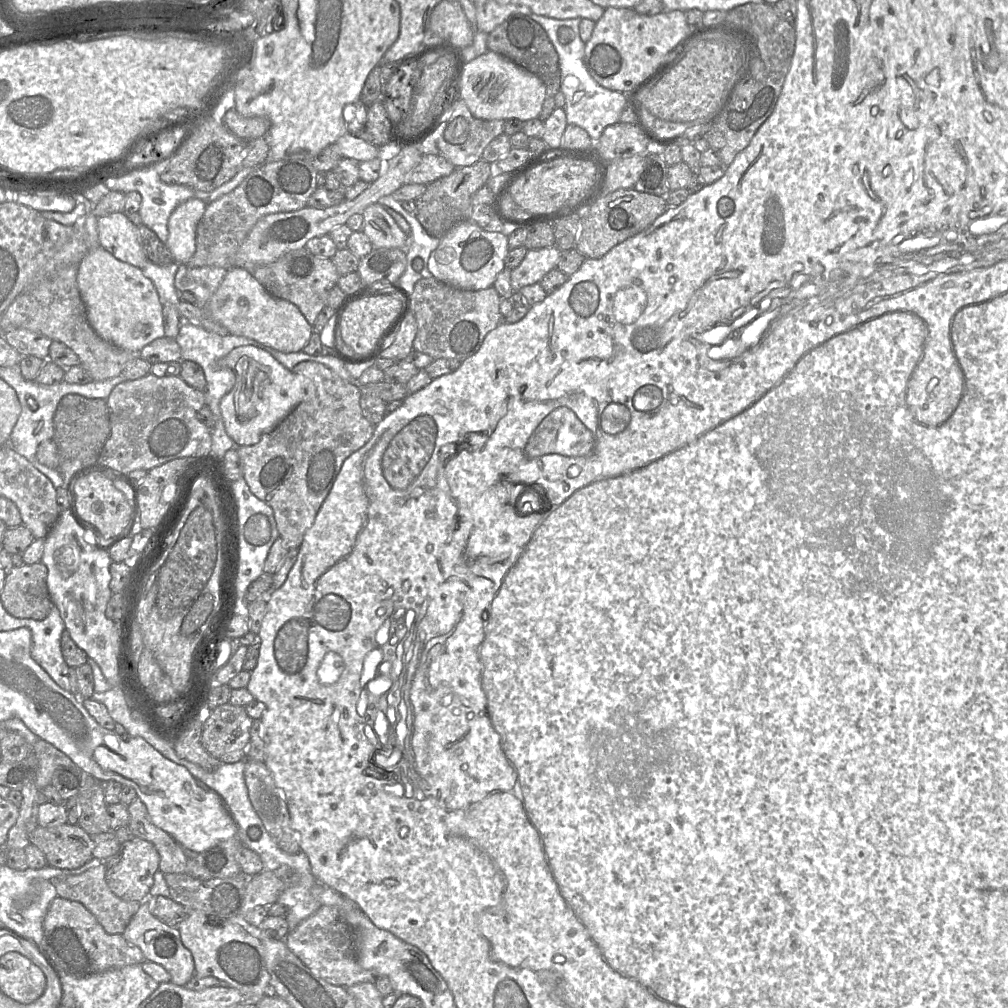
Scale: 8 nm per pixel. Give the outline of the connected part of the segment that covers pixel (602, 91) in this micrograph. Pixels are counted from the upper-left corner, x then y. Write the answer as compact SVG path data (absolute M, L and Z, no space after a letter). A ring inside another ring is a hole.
M537 14L529 16L546 31L557 51L561 72L560 91L565 97L567 123L586 130L596 143L608 126L620 121L620 116L627 107L626 94L604 88L589 74L584 63L585 43L579 33L579 24L583 18L560 20Z

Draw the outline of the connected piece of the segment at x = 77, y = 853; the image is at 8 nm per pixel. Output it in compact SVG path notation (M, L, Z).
M64 823L50 828L37 826L30 834L30 843L44 853L48 865L60 869L79 868L93 857L93 836L89 835L78 824Z

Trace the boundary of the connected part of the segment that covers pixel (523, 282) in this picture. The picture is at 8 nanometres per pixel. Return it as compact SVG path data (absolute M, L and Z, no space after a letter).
M556 247L528 250L523 261L511 271L511 286L514 292L540 283L552 269L557 268L561 251Z

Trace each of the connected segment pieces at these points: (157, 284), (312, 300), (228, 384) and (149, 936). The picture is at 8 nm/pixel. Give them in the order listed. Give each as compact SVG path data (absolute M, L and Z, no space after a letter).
M148 261L141 270L153 283L162 306L173 305L178 310L178 291L174 285L177 269L178 263L176 262L160 266Z
M305 247L290 251L277 260L247 268L246 270L274 297L294 304L310 325L326 306L331 289L340 277L330 258L322 258L310 253Z
M217 363L210 369L204 369L207 382L205 393L205 404L211 410L213 420L221 417L220 401L235 384L235 374L229 368L219 368Z
M147 899L141 902L139 909L131 918L122 935L130 944L141 949L146 960L163 966L171 975L170 982L185 986L195 974L192 953L182 944L178 929L156 917L151 912Z

